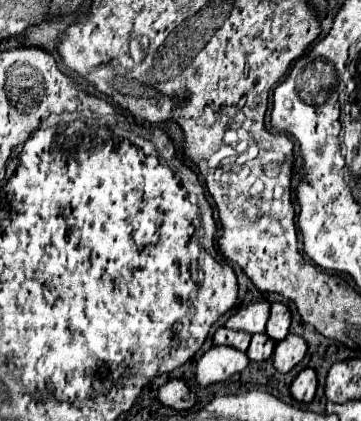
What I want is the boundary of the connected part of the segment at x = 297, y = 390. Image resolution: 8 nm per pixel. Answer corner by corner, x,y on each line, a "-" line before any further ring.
306,367
304,371
298,373
298,377
290,385
290,395
298,403
310,403
316,393
316,373
314,369

